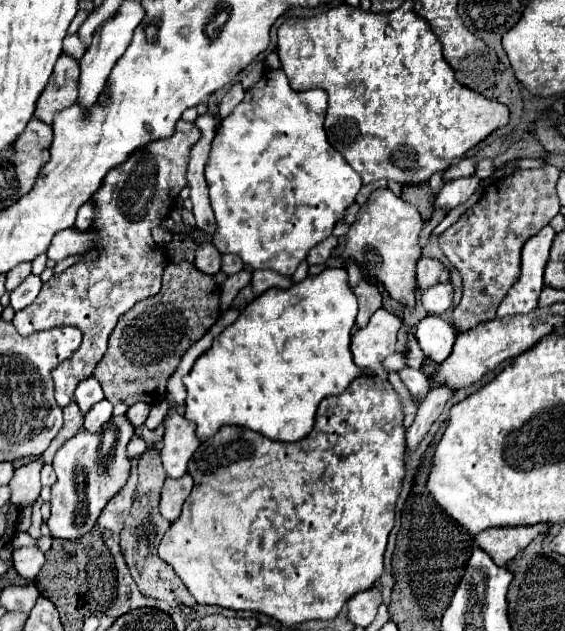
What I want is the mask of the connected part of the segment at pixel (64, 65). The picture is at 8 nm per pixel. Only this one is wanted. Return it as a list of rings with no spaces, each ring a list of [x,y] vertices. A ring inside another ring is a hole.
[[[62,55],[56,65],[54,73],[40,95],[40,101],[36,103],[36,117],[48,125],[52,125],[54,115],[70,105],[76,103],[78,99],[78,75],[80,67],[78,61],[70,55]]]

